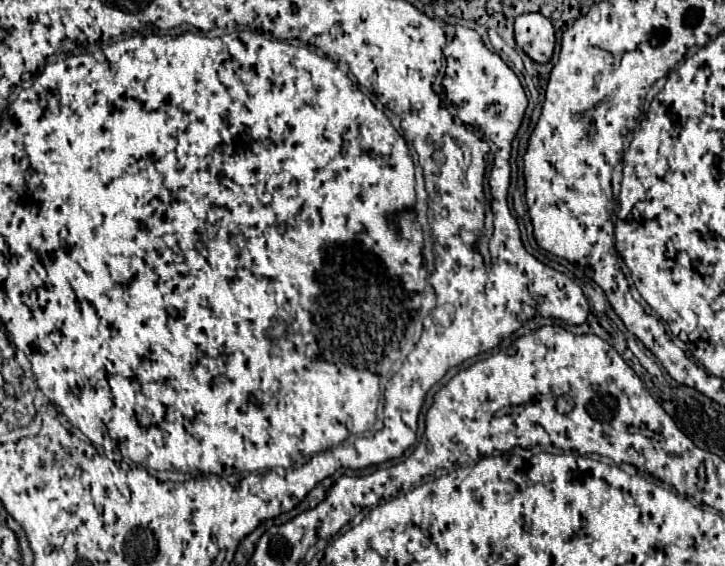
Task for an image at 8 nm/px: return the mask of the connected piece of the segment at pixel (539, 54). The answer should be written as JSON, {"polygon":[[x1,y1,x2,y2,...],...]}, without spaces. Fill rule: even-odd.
{"polygon":[[525,13,515,19,515,41,535,63,547,63,555,49,555,29,541,13]]}

